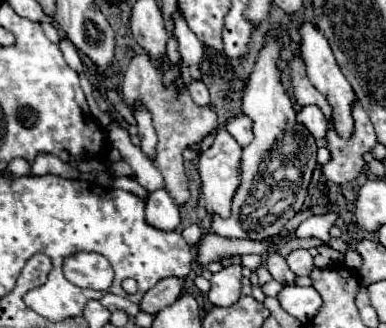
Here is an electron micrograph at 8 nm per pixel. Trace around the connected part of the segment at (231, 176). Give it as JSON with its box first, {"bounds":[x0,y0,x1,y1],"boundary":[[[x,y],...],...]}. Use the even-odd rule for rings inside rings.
{"bounds":[198,129,242,217],"boundary":[[[220,129],[214,137],[214,145],[206,151],[202,151],[200,161],[198,161],[198,173],[200,173],[200,185],[202,185],[202,195],[206,201],[208,213],[218,213],[220,217],[230,215],[230,201],[234,191],[240,185],[238,179],[238,165],[240,165],[240,153],[242,147],[226,133],[226,129]]]}

